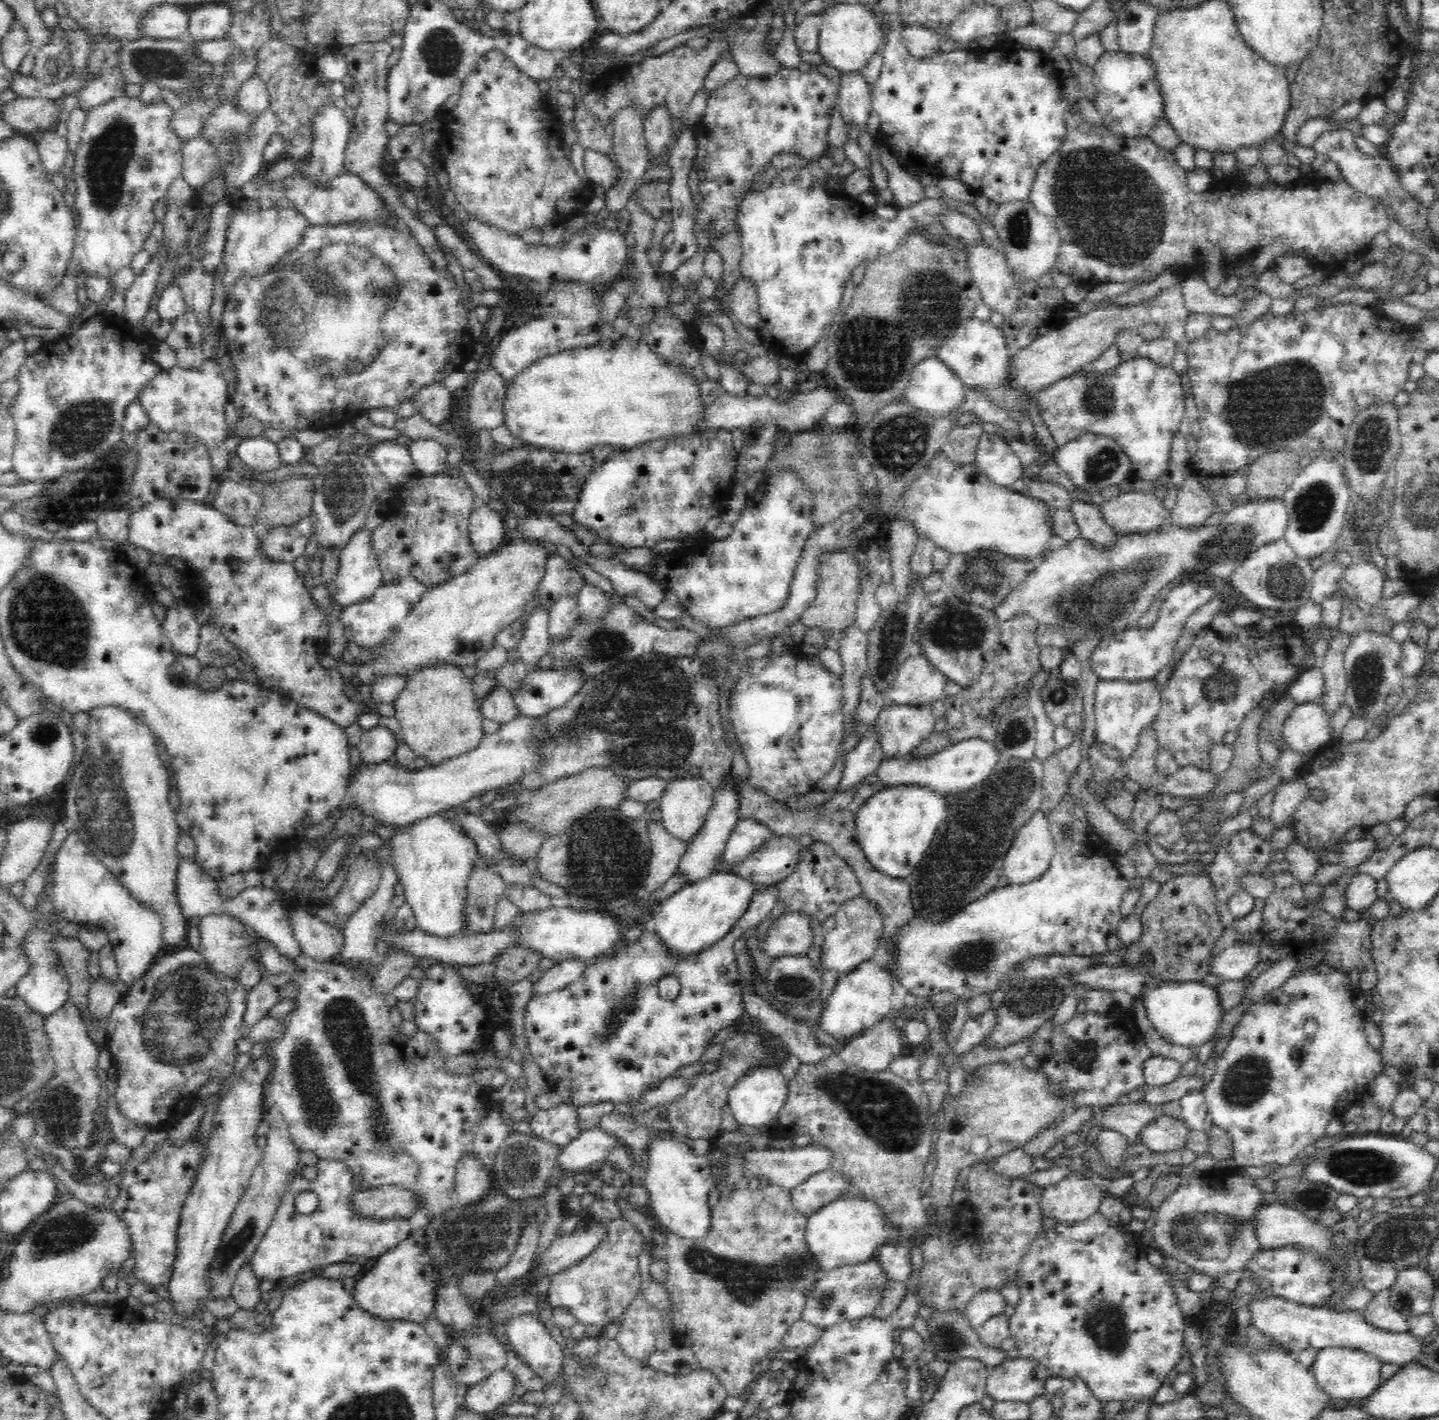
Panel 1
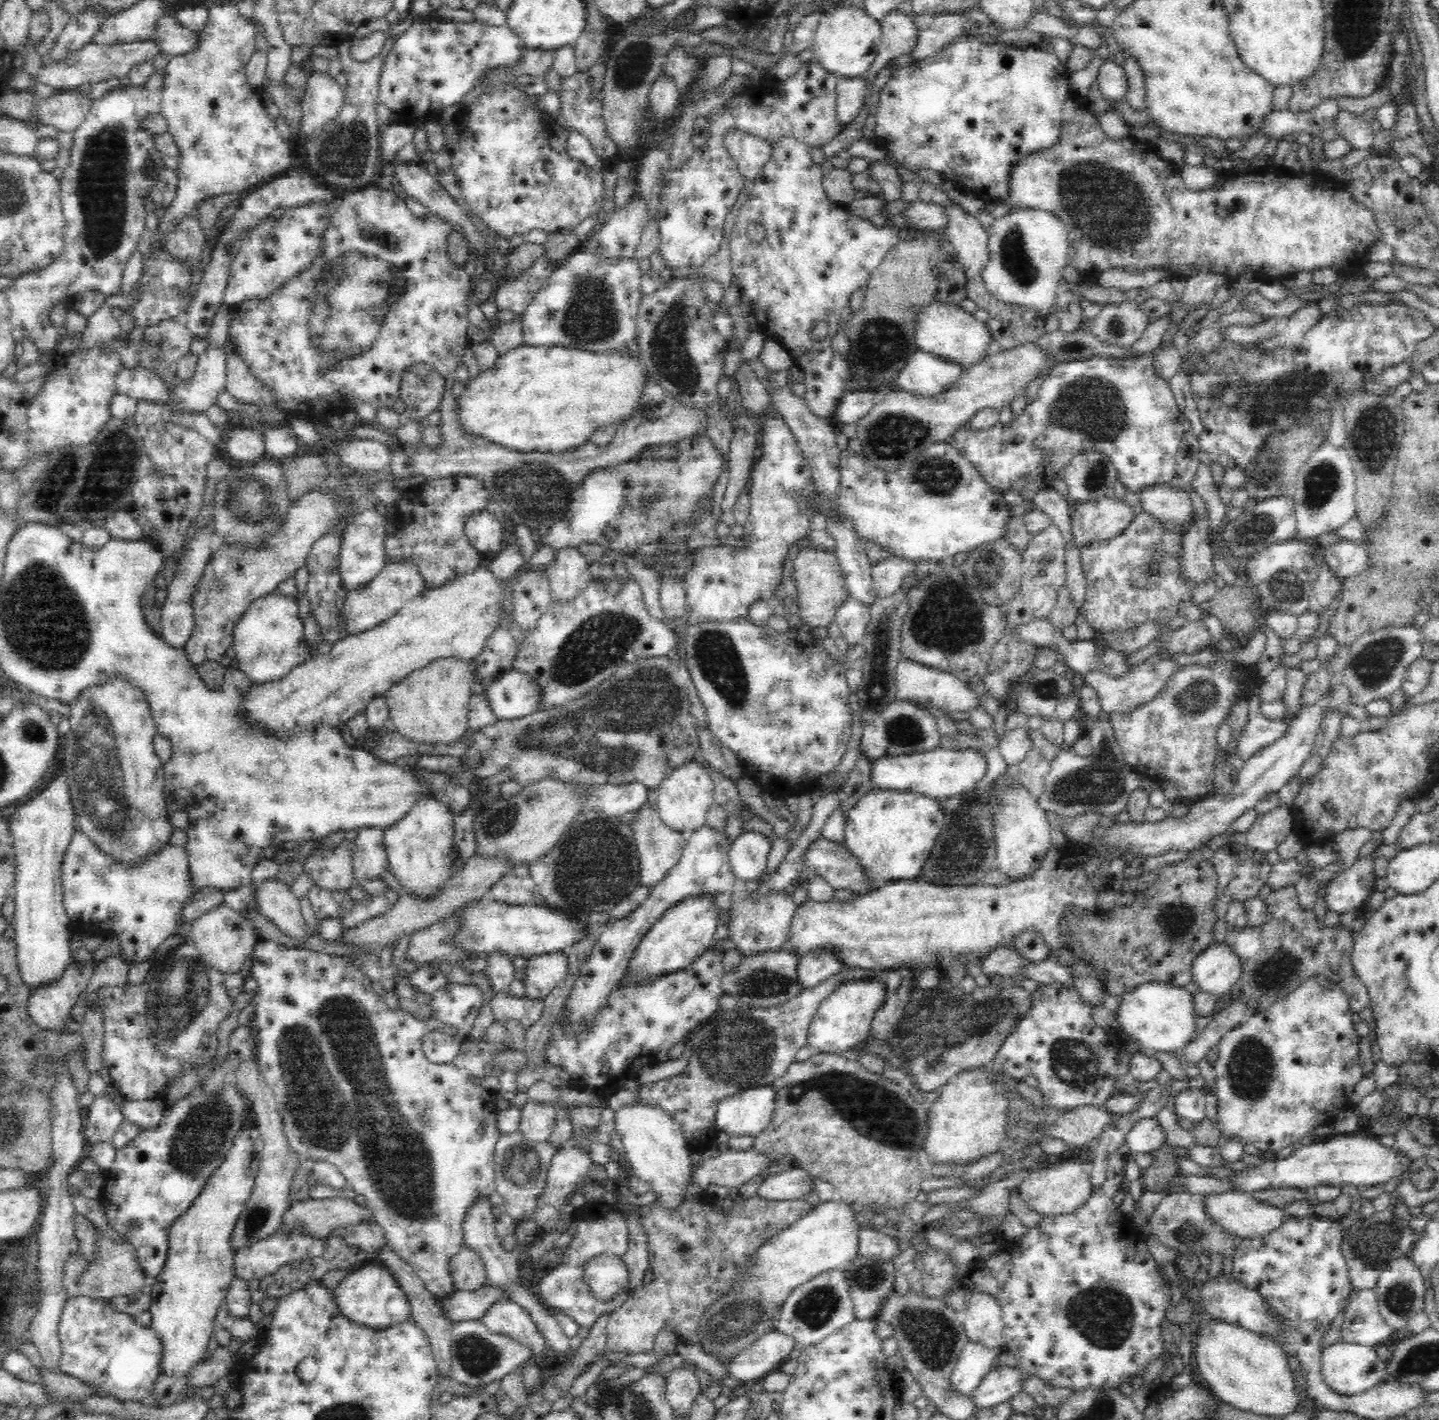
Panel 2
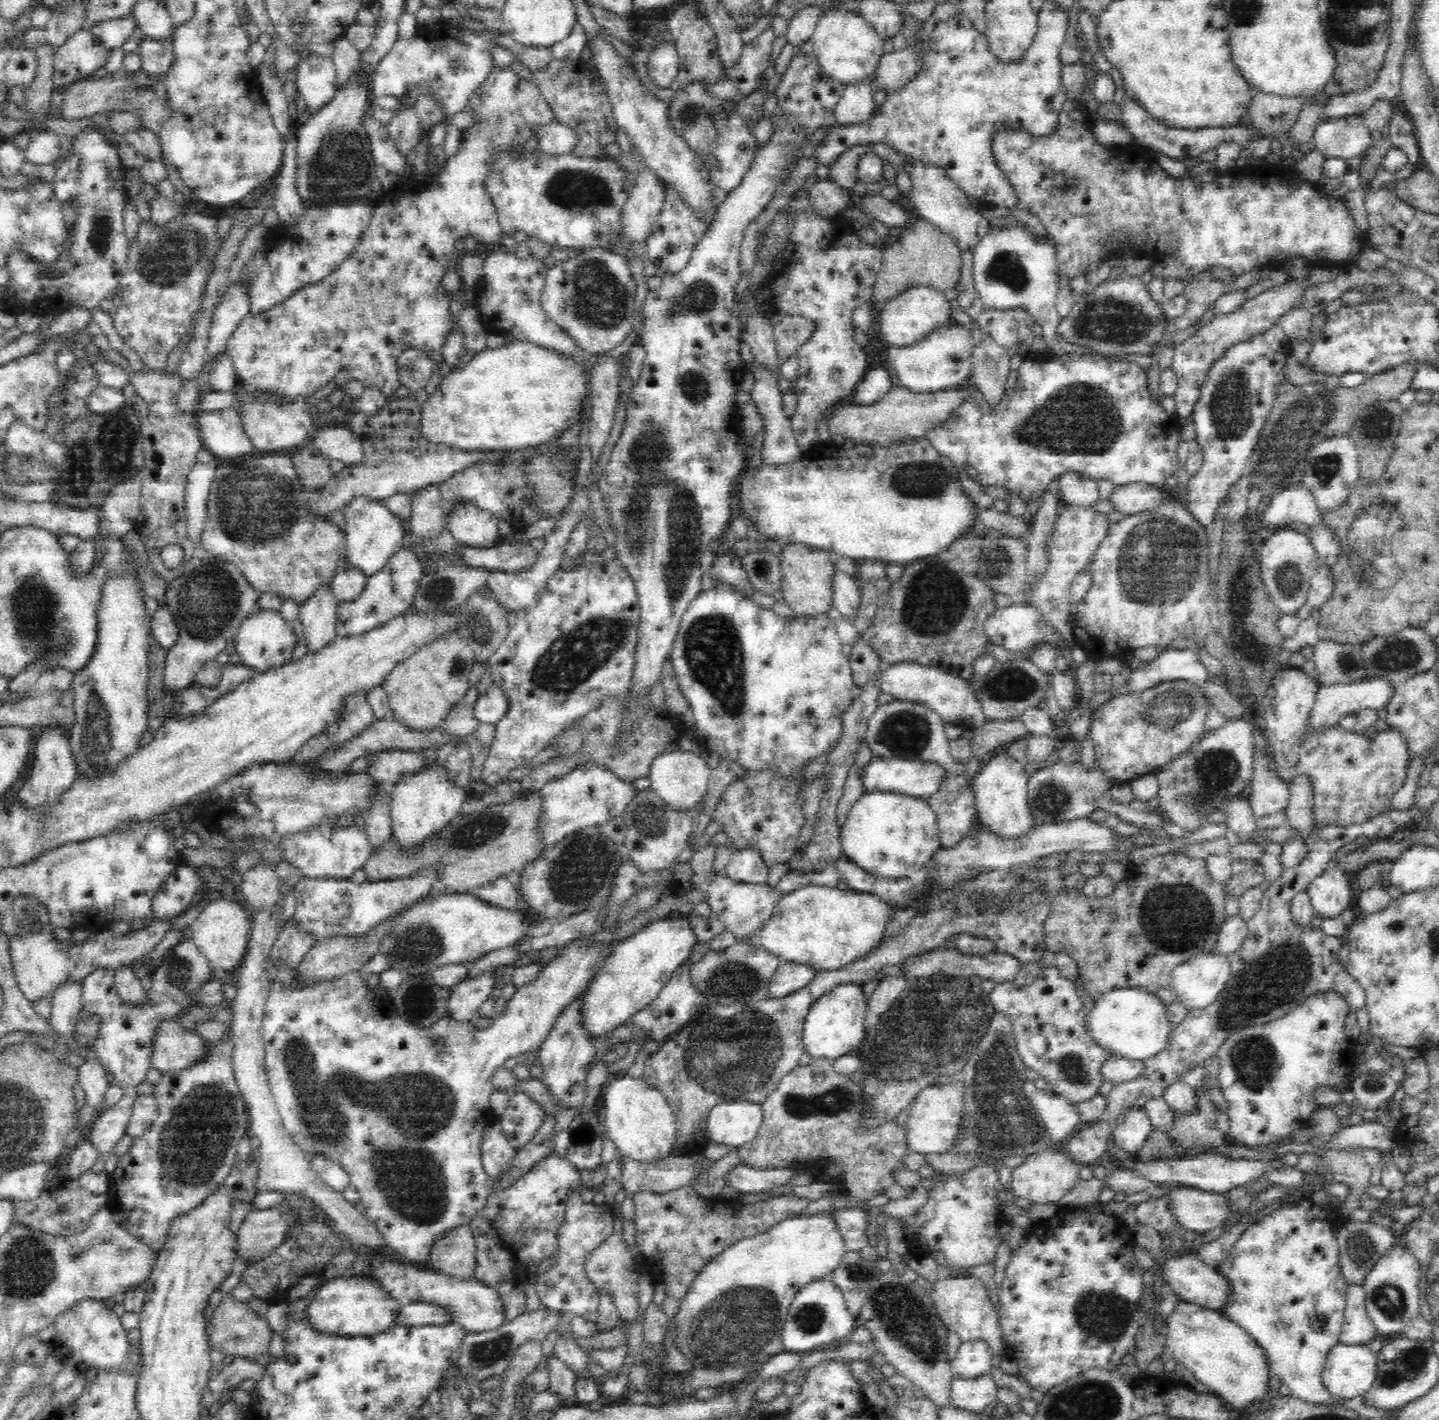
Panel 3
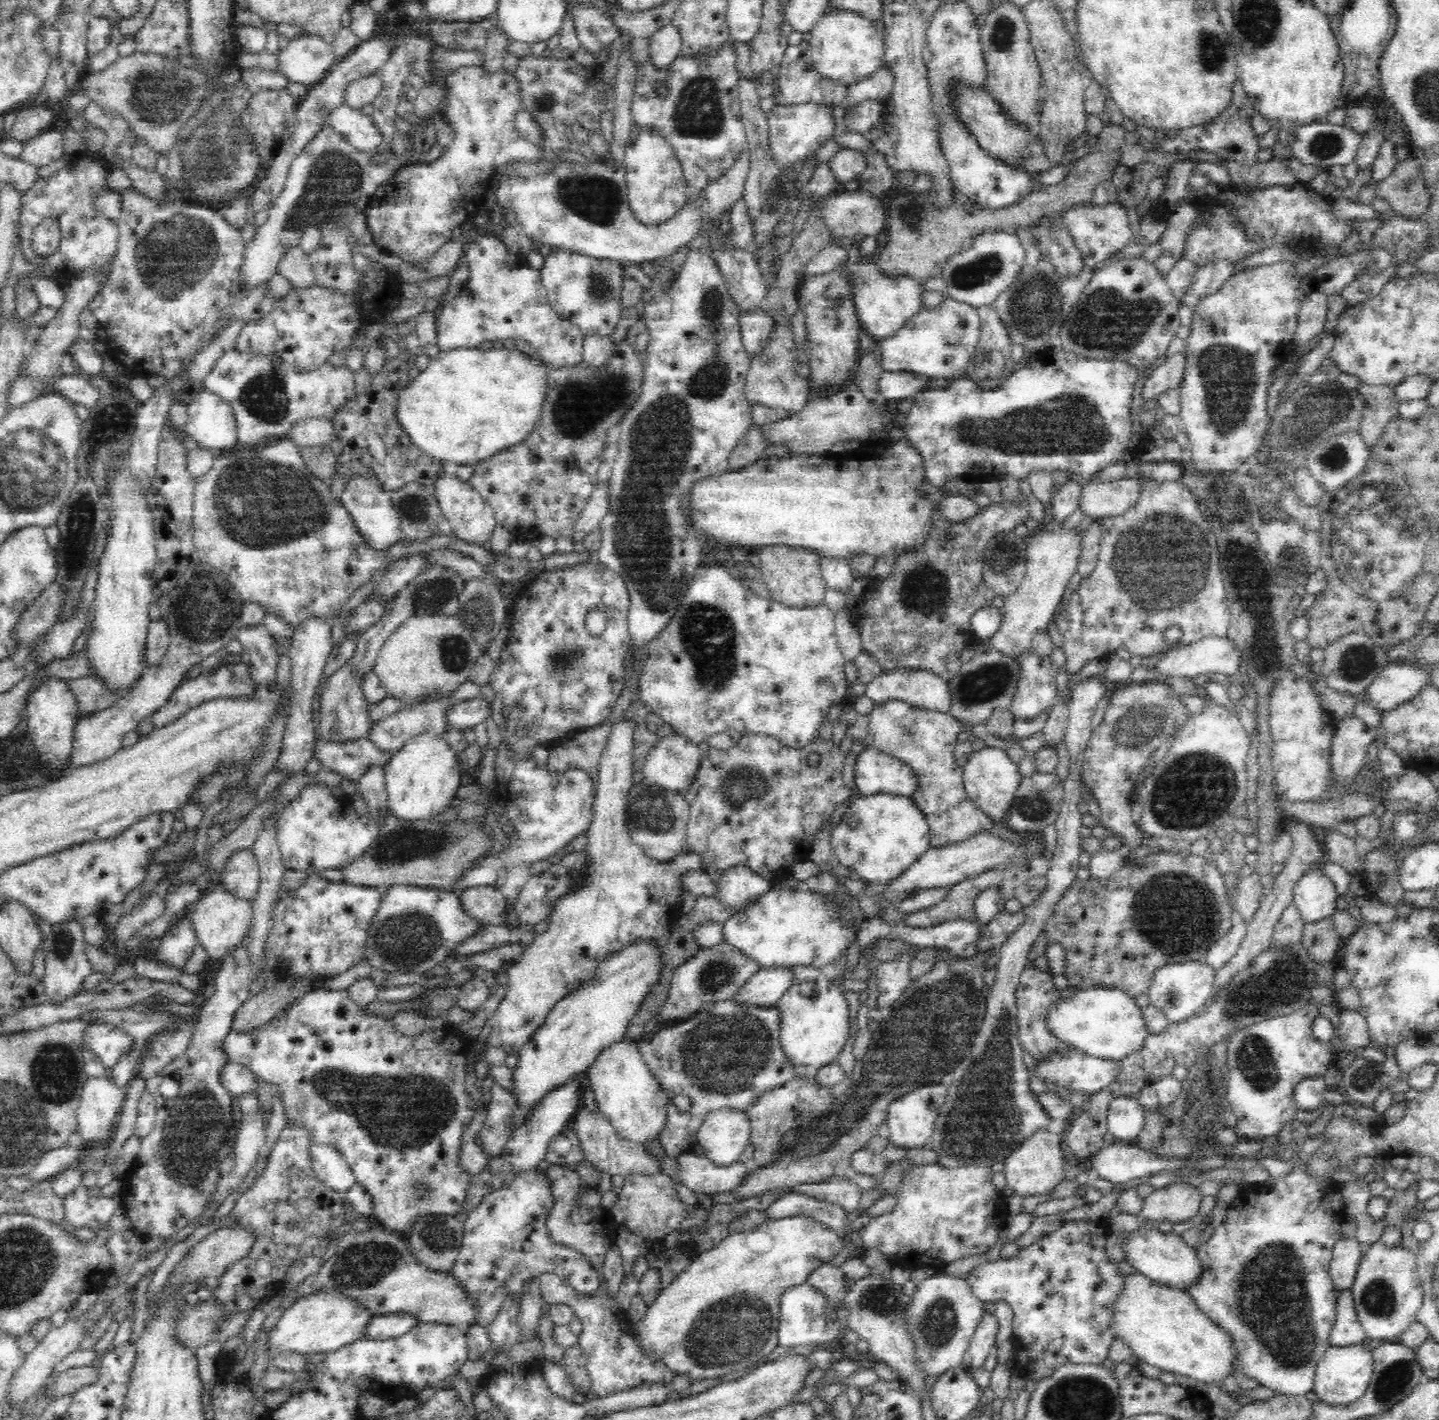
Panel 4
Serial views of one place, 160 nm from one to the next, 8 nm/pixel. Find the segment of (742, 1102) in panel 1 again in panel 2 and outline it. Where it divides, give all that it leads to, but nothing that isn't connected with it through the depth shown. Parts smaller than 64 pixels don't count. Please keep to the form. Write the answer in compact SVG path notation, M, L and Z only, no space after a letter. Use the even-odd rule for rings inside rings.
M760 1087L741 1092L740 1095L727 1096L718 1103L714 1114L715 1132L726 1132L728 1136L753 1136L760 1134L770 1120L774 1102L772 1087Z

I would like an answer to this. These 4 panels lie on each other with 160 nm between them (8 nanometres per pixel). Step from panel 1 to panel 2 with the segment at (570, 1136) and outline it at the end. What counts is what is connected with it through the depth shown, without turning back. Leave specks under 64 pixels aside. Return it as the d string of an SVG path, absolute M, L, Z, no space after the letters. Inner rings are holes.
M528 1097L520 1108L516 1131L528 1143L544 1142L550 1134L555 1113L550 1103L539 1102Z

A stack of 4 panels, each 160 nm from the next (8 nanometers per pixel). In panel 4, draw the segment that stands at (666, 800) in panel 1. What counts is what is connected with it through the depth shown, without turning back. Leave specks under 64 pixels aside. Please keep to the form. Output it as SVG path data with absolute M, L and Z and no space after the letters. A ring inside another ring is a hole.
M674 729L650 746L643 775L652 782L681 791L694 774L700 752L698 744L685 732Z

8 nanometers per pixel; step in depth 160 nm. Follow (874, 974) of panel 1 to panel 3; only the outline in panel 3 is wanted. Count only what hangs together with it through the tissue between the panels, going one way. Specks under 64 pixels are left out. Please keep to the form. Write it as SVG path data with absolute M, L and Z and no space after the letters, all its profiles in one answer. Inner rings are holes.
M843 984L822 992L810 1002L806 1016L799 1028L799 1042L802 1043L802 1053L806 1052L812 1059L830 1059L842 1056L849 1049L856 1048L864 1034L863 1019L867 1010L866 1000L861 990L861 984Z

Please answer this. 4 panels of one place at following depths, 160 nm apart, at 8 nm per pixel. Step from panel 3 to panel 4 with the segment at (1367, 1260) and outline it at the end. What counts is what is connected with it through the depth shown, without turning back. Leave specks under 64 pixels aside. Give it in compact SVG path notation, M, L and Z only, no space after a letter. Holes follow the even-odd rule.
M1341 1238L1334 1245L1332 1258L1328 1262L1328 1274L1334 1291L1346 1291L1352 1284L1358 1256L1366 1246L1356 1243L1353 1238Z

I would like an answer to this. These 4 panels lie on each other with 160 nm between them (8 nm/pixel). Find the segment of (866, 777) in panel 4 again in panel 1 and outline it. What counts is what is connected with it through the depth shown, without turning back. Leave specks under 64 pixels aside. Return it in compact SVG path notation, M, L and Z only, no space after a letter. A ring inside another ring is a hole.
M968 739L952 742L939 752L928 756L883 756L878 760L874 774L884 787L926 787L946 798L956 790L972 790L984 782L999 759L994 746L984 739Z

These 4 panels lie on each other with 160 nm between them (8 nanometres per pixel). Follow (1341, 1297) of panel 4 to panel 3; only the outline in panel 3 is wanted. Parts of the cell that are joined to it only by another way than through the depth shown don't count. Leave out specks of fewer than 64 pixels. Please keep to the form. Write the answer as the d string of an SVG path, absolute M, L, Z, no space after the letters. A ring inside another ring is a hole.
M1360 1285L1346 1286L1343 1321L1338 1344L1365 1344L1375 1336L1374 1327L1366 1318L1362 1300L1363 1292Z

